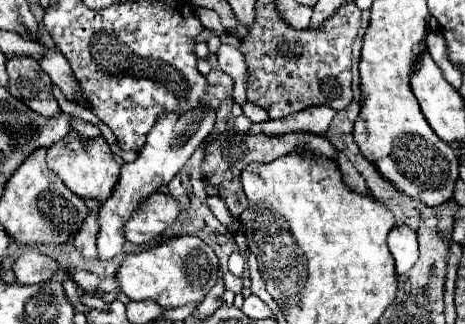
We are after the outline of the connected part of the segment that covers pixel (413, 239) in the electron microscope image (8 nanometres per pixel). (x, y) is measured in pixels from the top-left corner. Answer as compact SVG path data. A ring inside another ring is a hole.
M399 225L399 227L393 227L389 231L389 237L387 237L387 245L389 245L389 251L395 259L395 271L399 275L407 273L417 257L419 257L419 251L417 251L417 235L411 227L407 225Z

